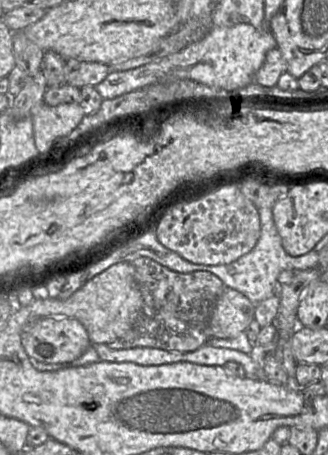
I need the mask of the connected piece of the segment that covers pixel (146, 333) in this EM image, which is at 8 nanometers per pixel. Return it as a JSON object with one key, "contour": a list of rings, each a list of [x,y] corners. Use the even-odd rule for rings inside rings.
{"contour":[[[139,257],[129,263],[134,268],[135,279],[143,296],[143,308],[132,329],[124,337],[115,340],[108,346],[116,350],[145,347],[192,352],[206,345],[211,339],[208,324],[212,309],[224,288],[227,288],[221,279],[207,271],[175,272],[147,257]]]}

